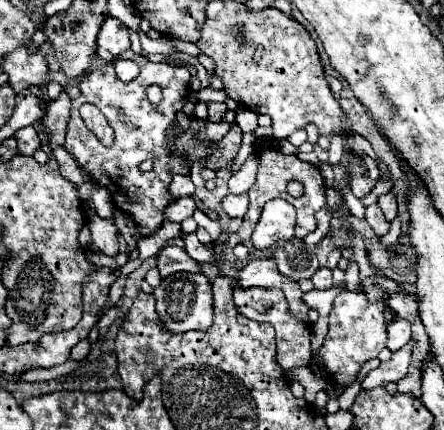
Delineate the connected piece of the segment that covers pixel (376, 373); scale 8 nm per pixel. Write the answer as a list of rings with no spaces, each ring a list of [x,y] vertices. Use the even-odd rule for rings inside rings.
[[[409,341],[403,349],[393,353],[393,357],[389,361],[385,361],[377,369],[369,371],[361,379],[361,387],[365,391],[369,391],[369,389],[375,389],[375,387],[383,387],[383,385],[387,385],[391,381],[403,379],[407,375],[407,369],[409,369],[409,355],[411,355],[413,345],[415,345],[415,341]]]

